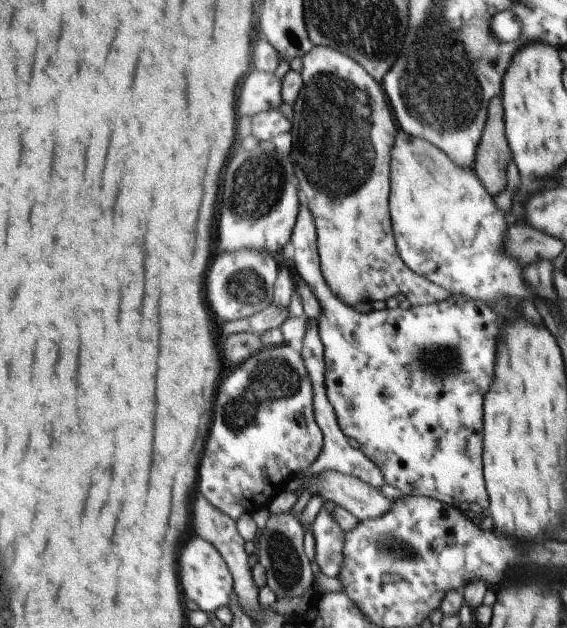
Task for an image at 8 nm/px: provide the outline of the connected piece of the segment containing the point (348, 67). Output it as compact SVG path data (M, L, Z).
M315 46L313 51L310 51L305 57L302 58L304 62L304 88L302 96L298 99L294 109L292 134L295 138L295 151L292 153L296 172L298 175L299 186L303 189L309 199L309 203L313 213L316 215L318 232L320 237L320 254L322 255L323 273L327 277L327 283L331 285L331 289L343 298L343 301L350 307L357 307L361 303L374 302L379 300L389 301L393 297L400 297L408 299L412 306L429 305L439 302L444 302L449 299L452 294L446 288L434 284L430 279L425 276L416 274L415 271L408 267L407 263L400 255L394 230L394 219L392 215L391 198L392 198L392 161L394 158L395 147L395 118L393 117L393 109L389 105L389 99L383 85L379 85L379 81L363 67L359 60L353 59L345 52L339 51L334 47Z

